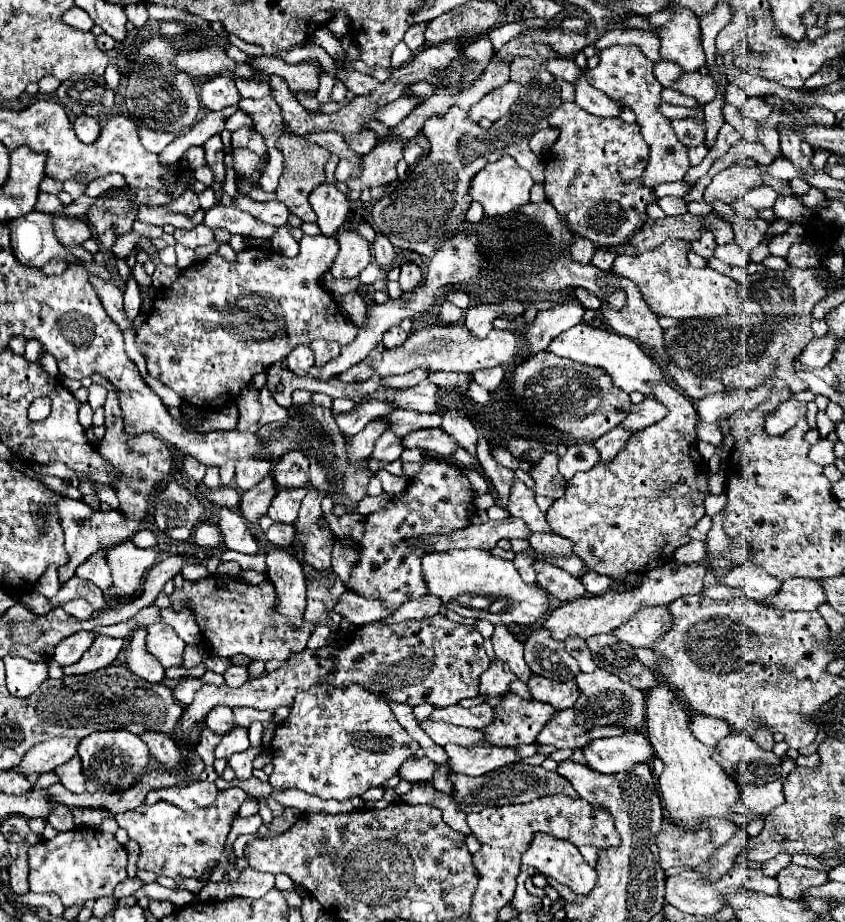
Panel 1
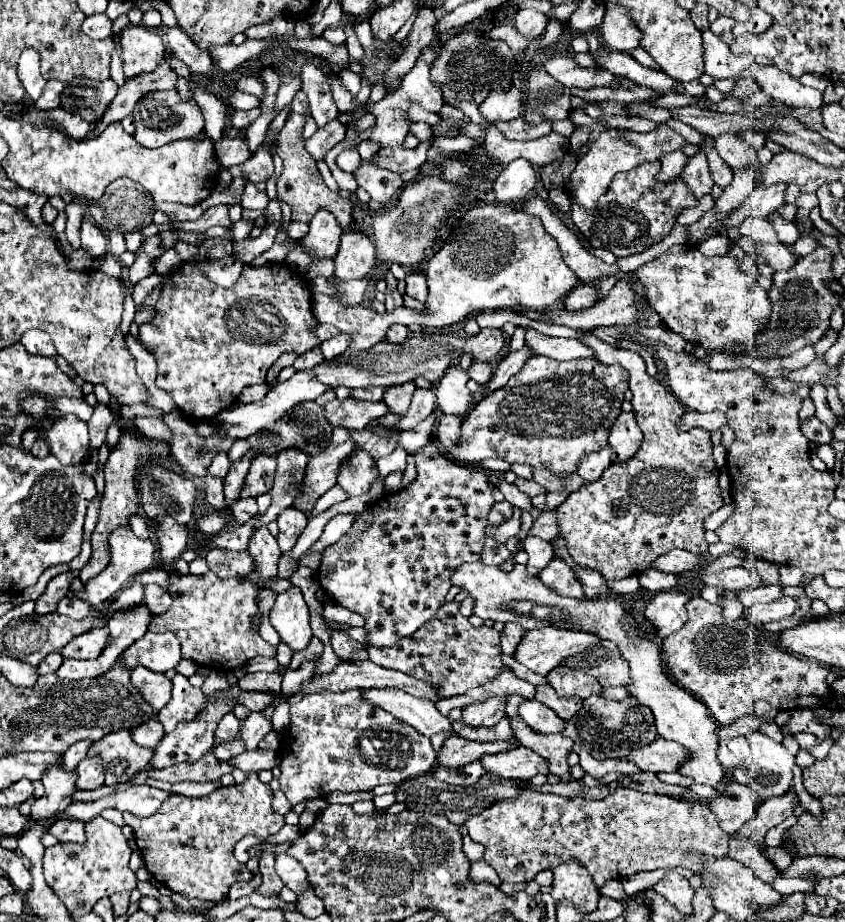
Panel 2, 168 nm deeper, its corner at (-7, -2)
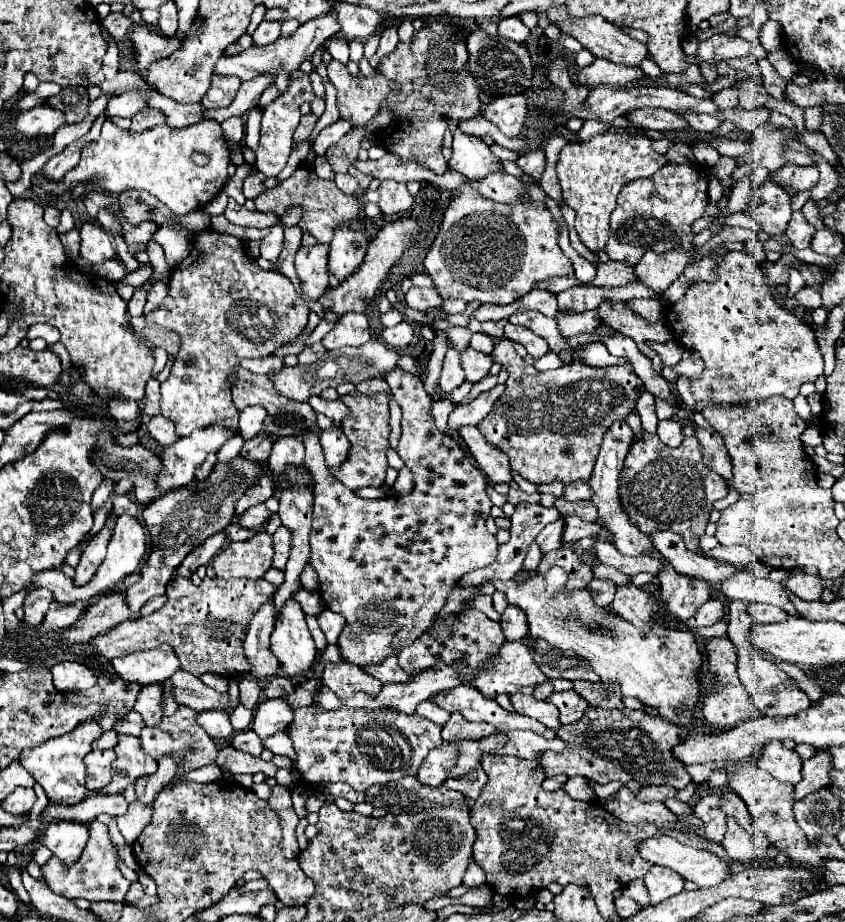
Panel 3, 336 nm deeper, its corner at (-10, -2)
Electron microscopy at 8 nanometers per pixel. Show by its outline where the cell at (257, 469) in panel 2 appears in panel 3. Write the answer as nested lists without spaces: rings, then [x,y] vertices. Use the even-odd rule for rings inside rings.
[[[268,475],[262,477],[262,481],[256,485],[256,487],[250,487],[246,491],[246,495],[236,503],[236,515],[240,517],[242,513],[246,513],[250,507],[258,505],[258,503],[264,503],[268,501],[270,497],[274,495],[274,487],[272,487],[272,481]]]

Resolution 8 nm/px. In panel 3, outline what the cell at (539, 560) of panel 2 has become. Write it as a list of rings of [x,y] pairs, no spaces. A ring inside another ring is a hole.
[[[558,519],[554,523],[548,523],[540,535],[536,537],[536,543],[540,545],[542,553],[548,553],[548,551],[554,551],[554,549],[560,549],[564,543],[562,543],[562,533],[564,533],[564,519]]]

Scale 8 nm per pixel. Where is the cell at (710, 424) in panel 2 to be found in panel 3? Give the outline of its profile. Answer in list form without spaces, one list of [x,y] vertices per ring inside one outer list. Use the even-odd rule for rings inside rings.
[[[668,419],[658,423],[658,439],[668,447],[678,447],[682,443],[682,423],[678,419]]]

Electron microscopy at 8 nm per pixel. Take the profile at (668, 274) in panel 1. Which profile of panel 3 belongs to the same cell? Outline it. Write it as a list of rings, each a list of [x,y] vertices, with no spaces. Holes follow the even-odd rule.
[[[732,251],[732,253],[728,253],[726,257],[718,259],[718,265],[720,265],[720,267],[718,267],[720,279],[718,279],[716,283],[696,283],[696,285],[692,285],[692,287],[686,291],[686,295],[668,311],[668,317],[666,317],[668,325],[670,325],[672,331],[674,331],[674,339],[676,339],[682,347],[698,351],[698,353],[702,355],[702,359],[704,359],[704,371],[702,371],[702,375],[690,383],[690,391],[692,391],[694,399],[696,399],[696,401],[700,401],[700,399],[702,399],[702,401],[712,399],[712,401],[716,401],[716,403],[742,405],[742,403],[748,403],[748,401],[754,401],[754,399],[756,399],[756,401],[762,401],[762,399],[768,399],[768,397],[774,397],[774,395],[782,395],[788,387],[800,387],[800,385],[806,383],[806,381],[812,381],[812,383],[814,383],[816,377],[818,377],[818,375],[822,373],[822,369],[824,369],[824,361],[822,361],[818,343],[816,343],[816,339],[814,339],[814,333],[808,325],[800,321],[794,314],[790,313],[788,309],[776,305],[776,301],[774,301],[774,297],[772,297],[772,289],[766,285],[764,277],[762,277],[762,267],[754,261],[754,257],[752,257],[750,253],[746,253],[746,251],[738,251],[738,253]]]

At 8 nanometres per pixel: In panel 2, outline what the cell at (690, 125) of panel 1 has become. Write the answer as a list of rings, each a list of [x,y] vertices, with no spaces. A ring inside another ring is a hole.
[[[659,125],[655,131],[649,133],[631,133],[631,131],[609,131],[609,133],[601,133],[601,137],[597,141],[593,141],[589,145],[589,151],[579,159],[575,171],[571,173],[571,181],[573,181],[573,191],[577,201],[587,207],[593,209],[595,201],[599,199],[599,195],[603,195],[607,191],[607,185],[611,183],[613,175],[619,171],[629,171],[633,167],[637,167],[643,161],[649,159],[659,159],[663,153],[667,151],[675,151],[681,149],[685,145],[685,137],[679,135],[675,129],[671,129],[669,125]],[[629,139],[631,145],[627,141]]]

